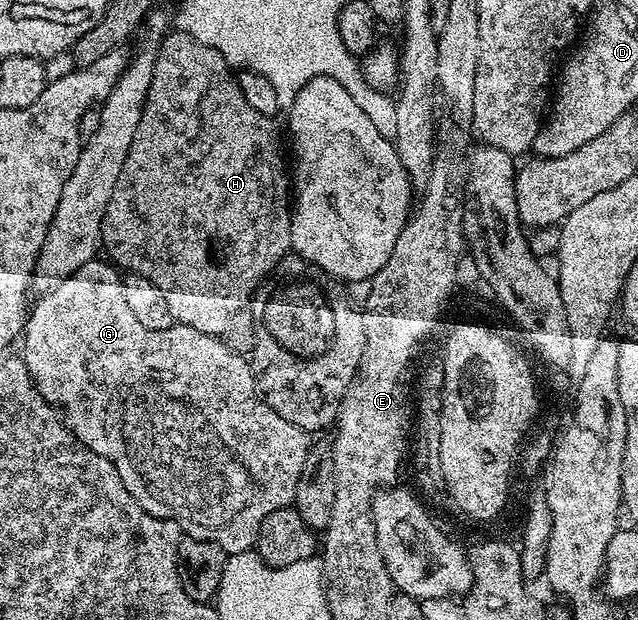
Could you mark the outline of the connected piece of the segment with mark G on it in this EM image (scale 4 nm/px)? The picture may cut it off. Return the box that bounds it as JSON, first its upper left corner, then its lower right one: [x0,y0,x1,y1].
[23,259,310,555]

